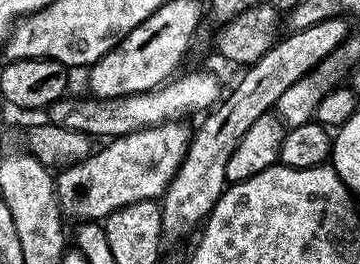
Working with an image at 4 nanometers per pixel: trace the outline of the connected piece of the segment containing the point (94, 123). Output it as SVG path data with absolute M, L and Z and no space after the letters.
M191 71L187 75L178 74L167 83L161 84L153 91L144 91L123 97L110 99L69 99L62 97L54 100L47 108L48 122L67 129L81 131L84 135L96 137L105 135L109 139L117 139L127 133L142 131L145 127L154 127L160 123L185 121L196 111L208 112L217 106L223 98L221 83L209 71Z

